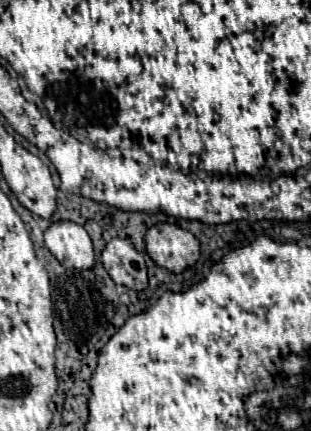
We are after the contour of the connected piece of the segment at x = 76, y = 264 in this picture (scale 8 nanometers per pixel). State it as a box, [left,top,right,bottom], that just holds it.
[45,222,95,270]

